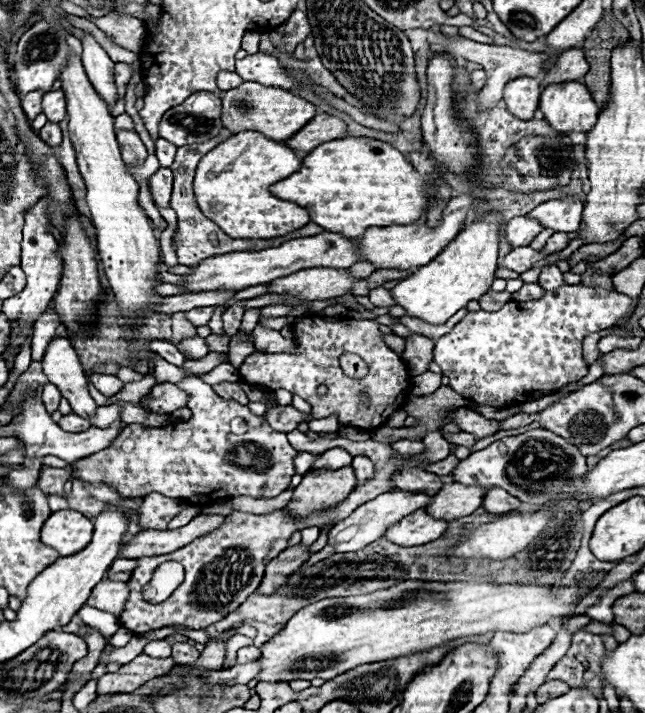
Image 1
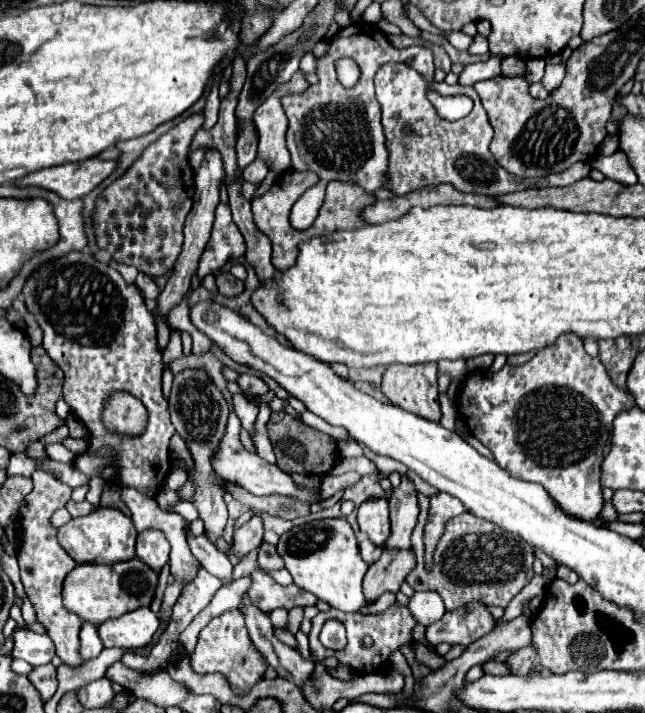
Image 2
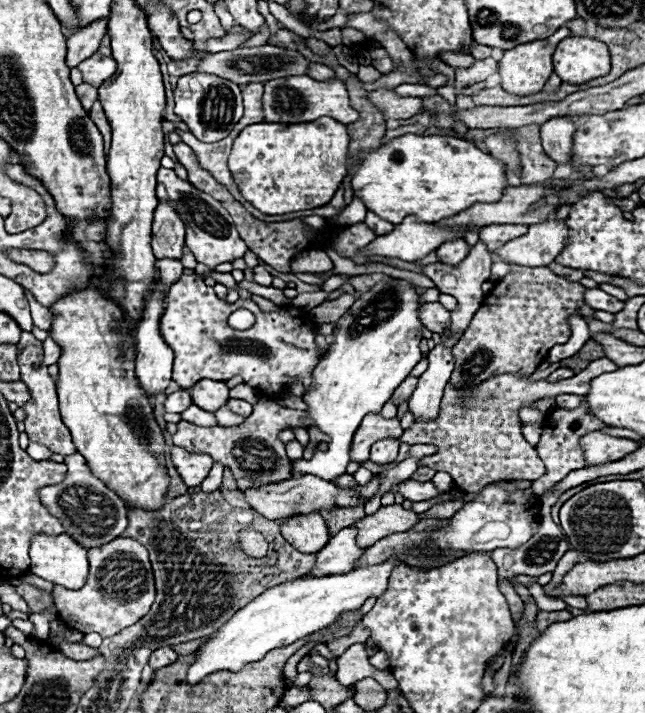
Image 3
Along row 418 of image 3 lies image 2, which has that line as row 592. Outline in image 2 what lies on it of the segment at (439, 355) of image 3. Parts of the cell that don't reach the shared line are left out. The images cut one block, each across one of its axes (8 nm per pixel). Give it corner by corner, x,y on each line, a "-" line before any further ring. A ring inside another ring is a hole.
416,592
408,602
408,610
412,612
414,620
424,626
438,622
446,612
442,598
436,592

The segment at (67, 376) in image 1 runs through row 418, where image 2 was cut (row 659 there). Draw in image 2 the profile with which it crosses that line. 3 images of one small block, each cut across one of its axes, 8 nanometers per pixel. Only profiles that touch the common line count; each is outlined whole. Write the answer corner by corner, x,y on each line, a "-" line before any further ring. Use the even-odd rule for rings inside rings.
84,622
80,630
80,654
86,660
90,660
90,658
96,658
102,652
102,648
104,646
102,646
102,640
98,638
96,626
90,622

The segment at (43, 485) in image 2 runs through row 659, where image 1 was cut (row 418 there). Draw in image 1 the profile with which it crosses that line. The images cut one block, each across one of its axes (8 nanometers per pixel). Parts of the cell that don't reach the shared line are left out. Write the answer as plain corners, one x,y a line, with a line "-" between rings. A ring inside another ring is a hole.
76,414
62,416
58,420
58,424
60,424
62,430
68,430
68,432
84,432
84,430
90,428
90,422
84,420
84,418
80,418
80,416
76,416

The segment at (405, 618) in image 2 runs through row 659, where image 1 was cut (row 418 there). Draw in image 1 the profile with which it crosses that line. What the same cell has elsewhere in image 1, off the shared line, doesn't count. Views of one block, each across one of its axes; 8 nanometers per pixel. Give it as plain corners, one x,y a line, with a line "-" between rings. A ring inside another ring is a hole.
304,316
292,326
296,352
254,352
246,356
238,374
244,382
258,386
260,390
288,390
296,396
302,396
312,406
312,418
328,418
338,414
338,422
342,426
356,428
378,428
386,424
386,420
404,406
404,398
408,394
408,372
402,358
392,352
380,338
378,322
374,320
336,320
328,322
320,316
-
344,352
358,354
368,364
368,374
364,378
348,378
340,368
340,356
-
320,384
328,386
328,394
320,396
316,388
-
360,392
370,392
372,404
364,408
358,404

